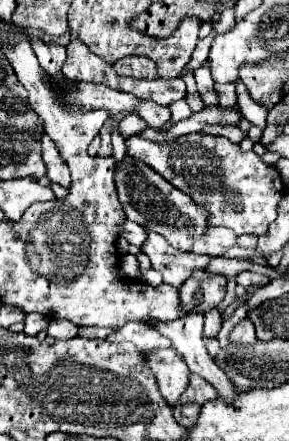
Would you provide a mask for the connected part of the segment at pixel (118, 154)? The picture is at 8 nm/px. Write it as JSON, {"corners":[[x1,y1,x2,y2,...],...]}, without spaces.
{"corners":[[118,126,114,127,112,136,112,146,113,146,113,157,117,163,120,165,125,158,126,155,126,145,125,139,121,137,120,133,118,132]]}

